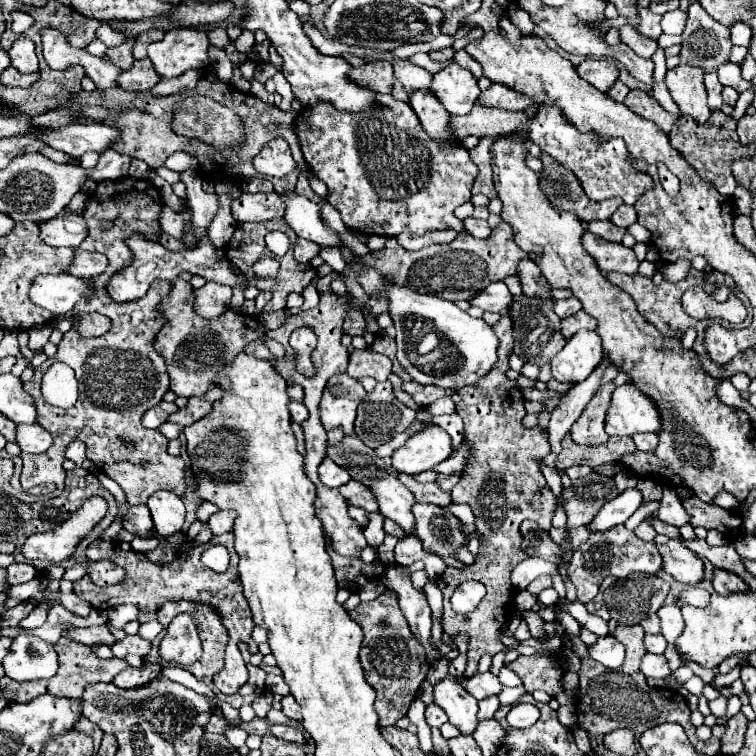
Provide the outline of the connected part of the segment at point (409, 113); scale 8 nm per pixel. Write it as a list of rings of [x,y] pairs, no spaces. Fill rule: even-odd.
[[[378,94],[380,110],[364,110],[360,114],[340,114],[328,102],[302,110],[296,116],[296,136],[300,150],[312,174],[328,186],[328,202],[340,212],[348,228],[366,236],[398,236],[400,232],[426,234],[428,230],[456,230],[462,232],[464,224],[454,216],[456,206],[470,200],[470,188],[478,174],[478,166],[470,160],[468,150],[458,142],[432,142],[420,126],[416,112],[406,104],[394,100],[390,94]]]

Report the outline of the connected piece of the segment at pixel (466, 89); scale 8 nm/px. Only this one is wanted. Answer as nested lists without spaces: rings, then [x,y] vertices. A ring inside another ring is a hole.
[[[450,64],[448,68],[434,74],[432,92],[448,114],[468,114],[476,104],[480,88],[470,70]]]

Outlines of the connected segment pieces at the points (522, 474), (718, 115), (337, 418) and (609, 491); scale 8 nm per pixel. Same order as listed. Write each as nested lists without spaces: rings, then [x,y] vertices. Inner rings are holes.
[[[504,314],[496,324],[494,332],[500,342],[498,350],[498,362],[480,378],[480,382],[474,382],[472,386],[460,388],[456,394],[462,398],[460,404],[456,404],[458,416],[464,420],[464,442],[470,446],[470,454],[466,458],[466,468],[462,472],[462,478],[458,484],[450,490],[452,504],[468,504],[472,508],[472,514],[476,516],[476,532],[480,534],[480,548],[474,558],[474,564],[464,568],[452,568],[448,566],[440,580],[436,584],[440,586],[444,594],[444,618],[442,618],[442,630],[456,636],[466,634],[470,638],[468,642],[468,664],[464,676],[474,676],[478,670],[478,662],[484,654],[498,654],[506,650],[502,644],[502,628],[510,620],[510,614],[514,612],[514,594],[510,574],[512,570],[528,558],[524,546],[522,546],[522,534],[520,524],[526,518],[538,518],[538,526],[548,532],[550,522],[556,510],[556,496],[548,488],[544,476],[538,470],[536,458],[540,454],[548,454],[548,438],[544,434],[544,428],[536,424],[534,428],[526,428],[522,424],[522,418],[526,416],[524,408],[524,396],[516,388],[514,380],[506,378],[508,356],[512,354],[512,320],[508,314]],[[466,580],[478,580],[486,586],[486,596],[480,602],[480,606],[470,614],[459,615],[450,606],[450,596],[456,586],[460,586]]]
[[[712,112],[706,124],[698,124],[689,116],[680,116],[678,122],[674,124],[670,132],[670,142],[682,158],[702,176],[706,178],[722,196],[732,196],[736,188],[736,180],[732,176],[732,160],[734,158],[744,158],[744,150],[738,134],[736,134],[736,122],[732,116],[726,116],[722,112]]]
[[[348,374],[332,376],[324,388],[320,402],[322,426],[326,430],[342,428],[344,434],[354,434],[354,418],[360,400],[366,396],[362,384]]]
[[[590,472],[584,478],[572,480],[570,488],[562,488],[562,508],[566,512],[566,528],[586,526],[604,506],[616,498],[616,484],[612,478]]]

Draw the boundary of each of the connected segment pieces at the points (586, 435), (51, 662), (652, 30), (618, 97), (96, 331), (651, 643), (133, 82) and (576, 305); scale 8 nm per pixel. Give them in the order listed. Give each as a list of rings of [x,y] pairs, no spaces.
[[[612,382],[600,386],[592,402],[588,402],[588,406],[584,408],[582,416],[572,424],[570,436],[576,444],[604,444],[608,440],[608,434],[604,430],[604,416],[610,406],[612,392],[614,392]]]
[[[18,634],[2,660],[8,678],[18,682],[52,678],[58,672],[58,654],[52,644],[32,634]]]
[[[644,8],[644,10],[640,10],[640,34],[644,34],[644,36],[648,36],[648,38],[652,38],[652,40],[656,40],[660,34],[662,34],[662,28],[660,28],[660,14],[654,14],[654,12],[650,12],[648,8]]]
[[[616,80],[616,82],[614,82],[614,86],[612,86],[606,94],[608,94],[612,100],[616,100],[616,102],[624,102],[624,98],[626,98],[626,94],[628,94],[628,92],[630,92],[630,90],[628,90],[620,80]]]
[[[84,314],[80,318],[78,332],[82,336],[102,336],[106,330],[110,330],[110,320],[104,318],[102,314]]]
[[[646,634],[644,636],[644,648],[646,648],[646,652],[654,652],[654,654],[664,654],[664,650],[666,650],[666,638],[664,636],[650,636],[650,634]]]
[[[148,58],[144,60],[136,60],[132,64],[132,70],[124,70],[120,74],[120,80],[116,78],[118,86],[124,88],[124,90],[132,90],[132,92],[138,92],[138,90],[150,90],[154,84],[158,84],[162,78],[156,74],[156,70],[152,68],[152,62]]]
[[[574,296],[568,298],[568,300],[556,300],[556,306],[554,306],[554,312],[556,312],[560,318],[574,316],[578,310],[580,310],[580,300],[576,300]]]

